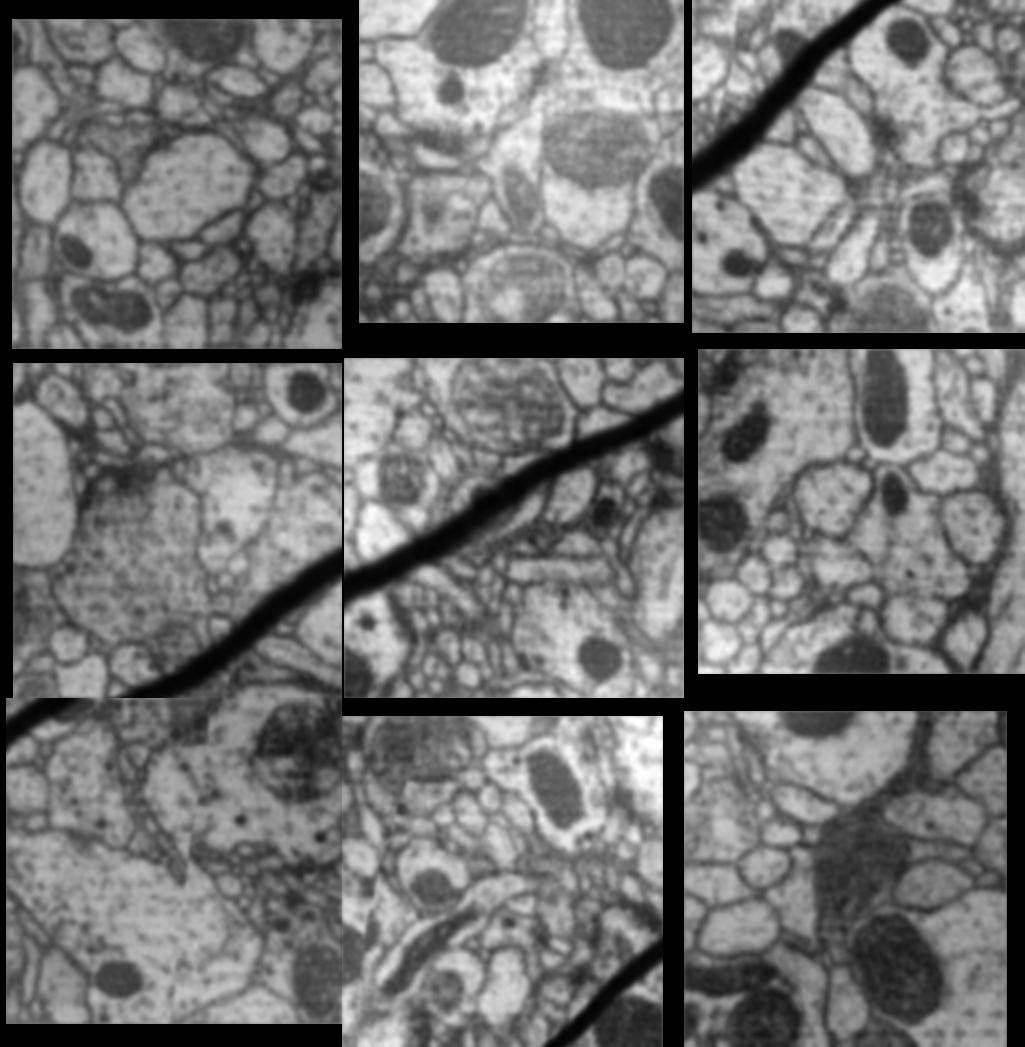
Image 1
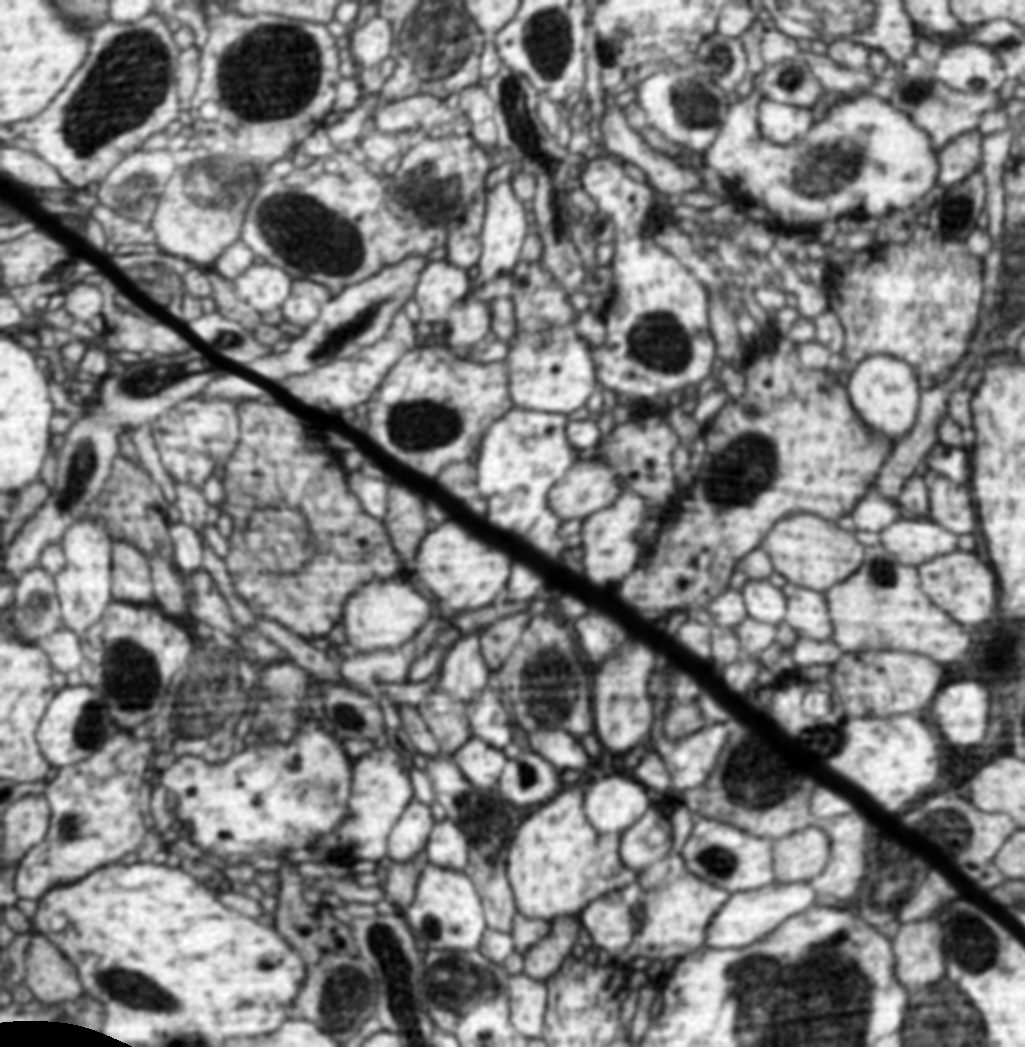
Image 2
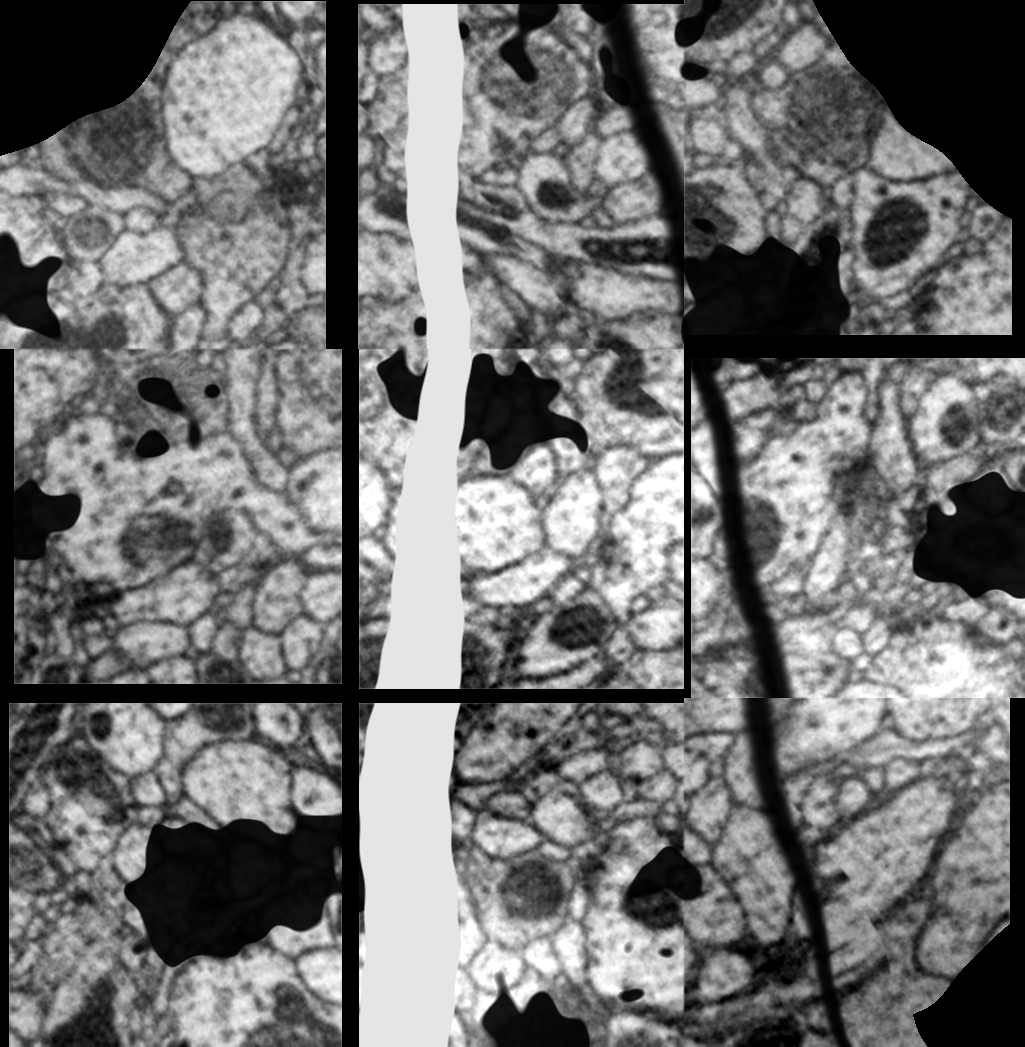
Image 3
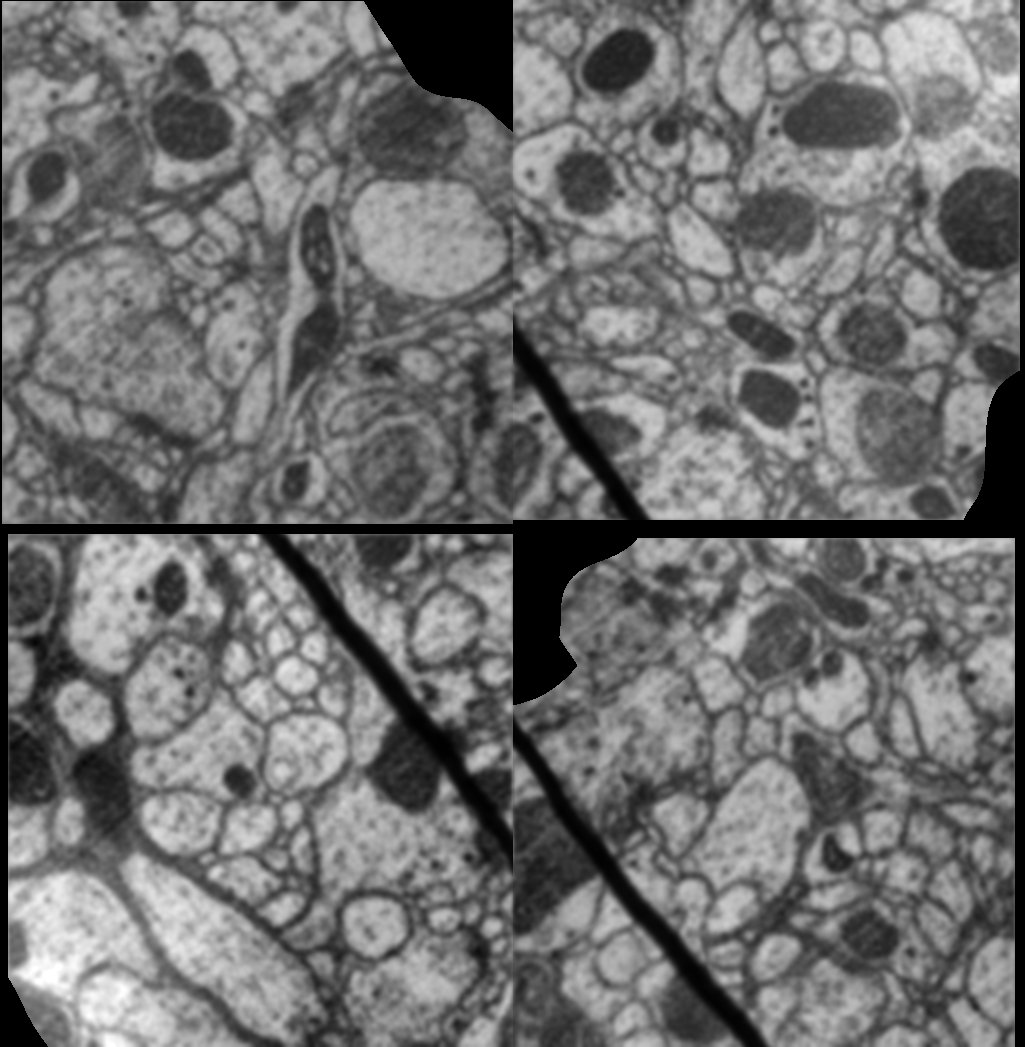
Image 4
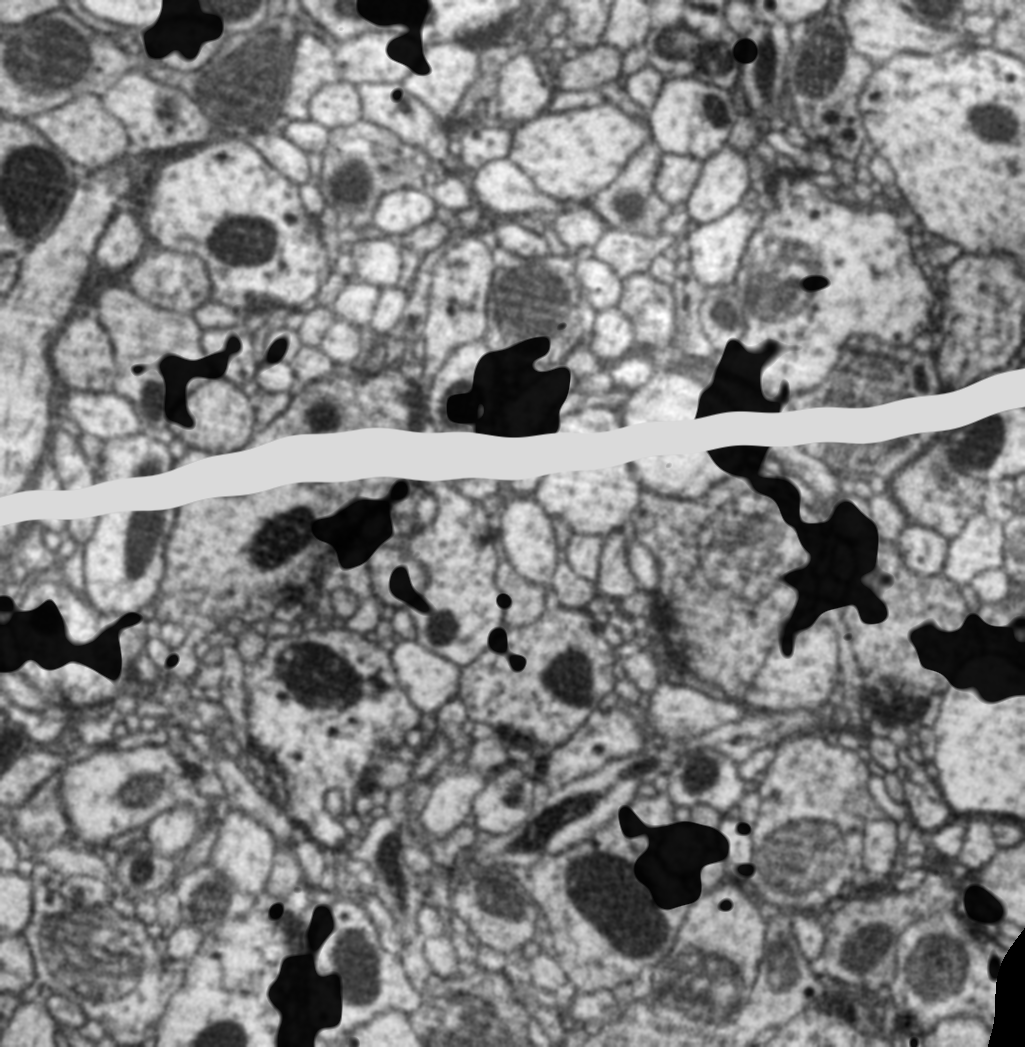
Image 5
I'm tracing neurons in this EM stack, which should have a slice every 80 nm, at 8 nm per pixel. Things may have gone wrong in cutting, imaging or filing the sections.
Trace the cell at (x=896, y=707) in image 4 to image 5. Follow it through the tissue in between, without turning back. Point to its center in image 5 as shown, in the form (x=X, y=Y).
(x=723, y=179)

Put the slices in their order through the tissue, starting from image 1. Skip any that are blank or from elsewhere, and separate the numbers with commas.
1, 5, 3, 2, 4

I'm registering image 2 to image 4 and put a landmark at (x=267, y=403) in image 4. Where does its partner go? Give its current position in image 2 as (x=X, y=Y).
(x=214, y=375)

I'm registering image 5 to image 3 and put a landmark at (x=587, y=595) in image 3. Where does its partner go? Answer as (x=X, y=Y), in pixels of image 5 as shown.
(x=476, y=488)

